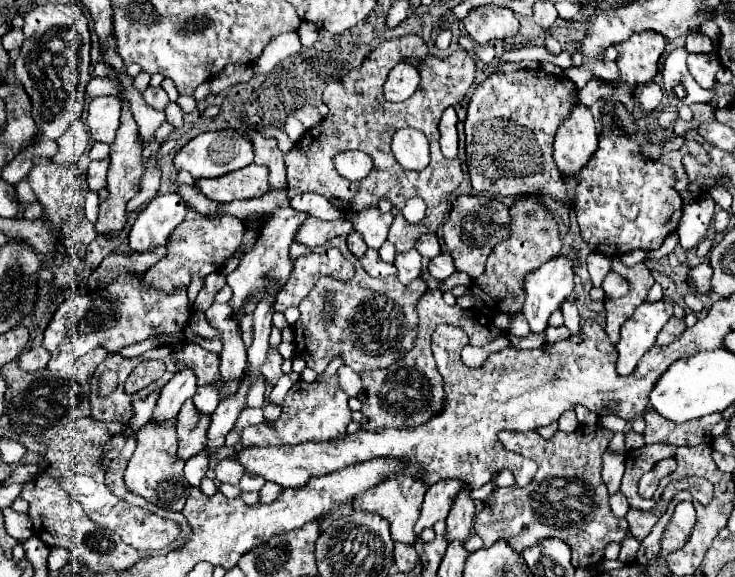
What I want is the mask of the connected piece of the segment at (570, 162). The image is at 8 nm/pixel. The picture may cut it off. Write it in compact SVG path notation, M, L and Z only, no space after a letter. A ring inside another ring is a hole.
M576 104L554 136L554 164L564 176L580 172L598 150L598 130L590 108Z

